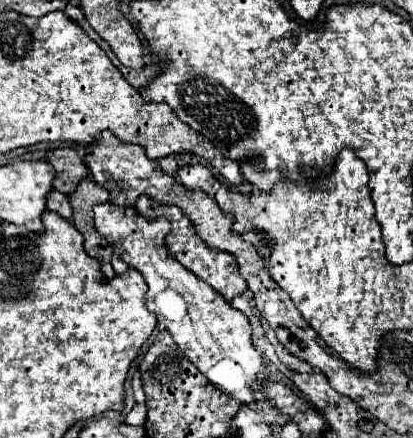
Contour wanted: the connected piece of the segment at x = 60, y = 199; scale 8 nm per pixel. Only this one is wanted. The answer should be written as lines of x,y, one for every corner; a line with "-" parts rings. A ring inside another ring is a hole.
52,189
52,193
48,195
46,199
46,207
50,211
56,211
60,213
64,219
72,219
72,207
70,207
70,201
68,201
68,195

